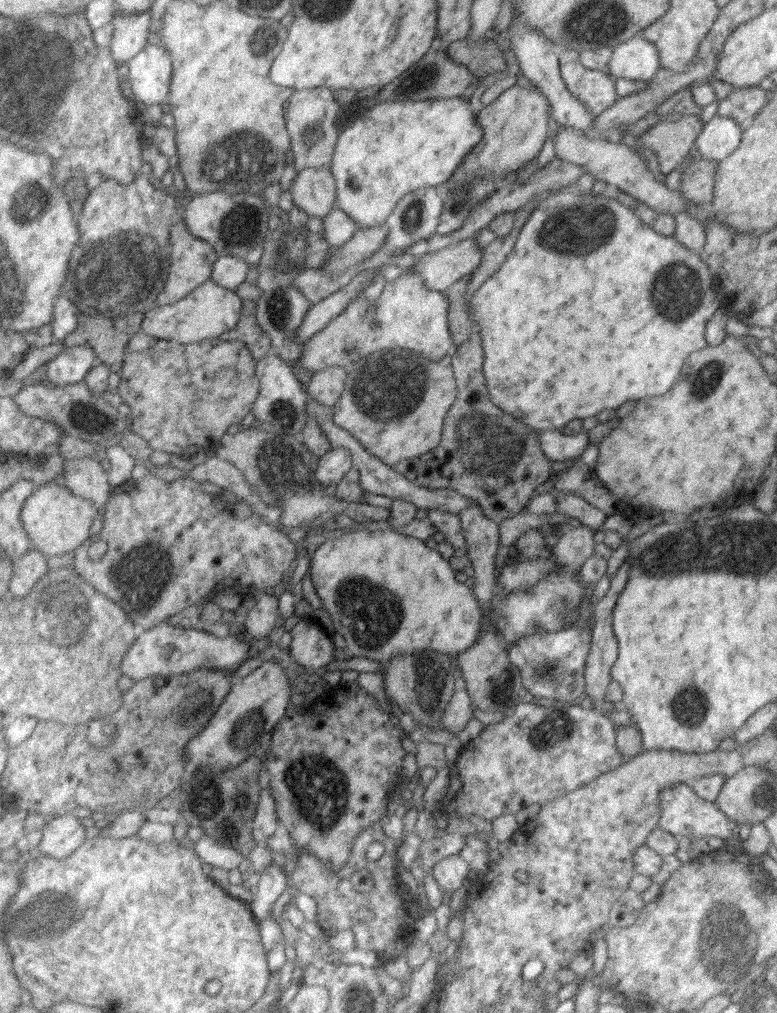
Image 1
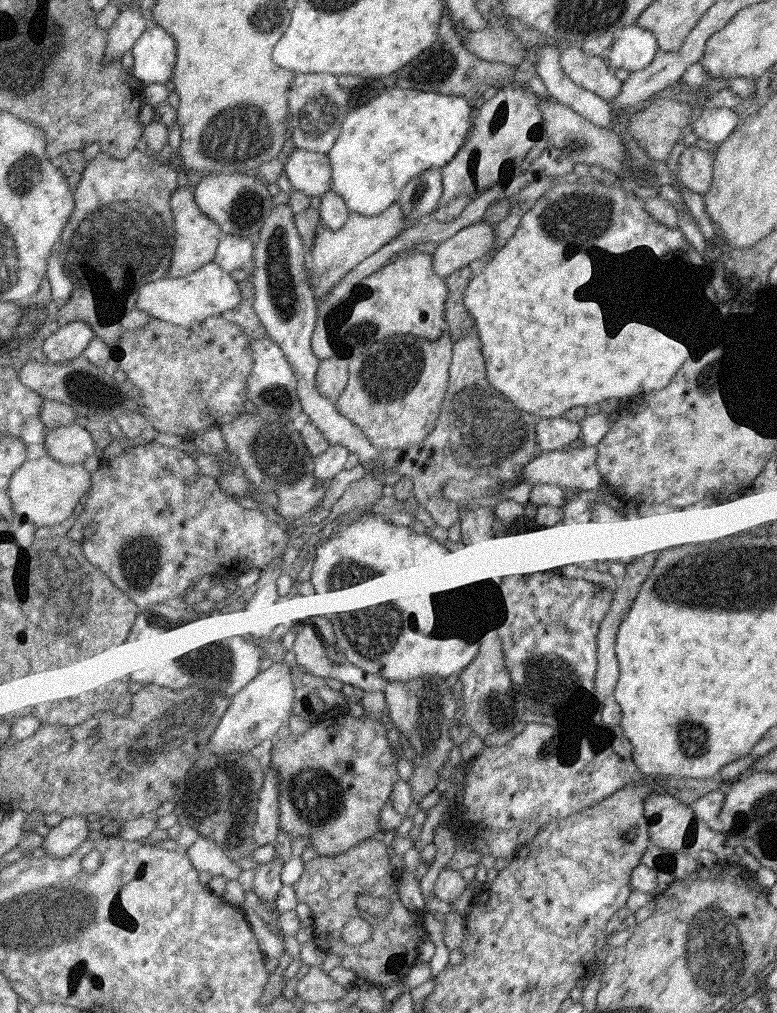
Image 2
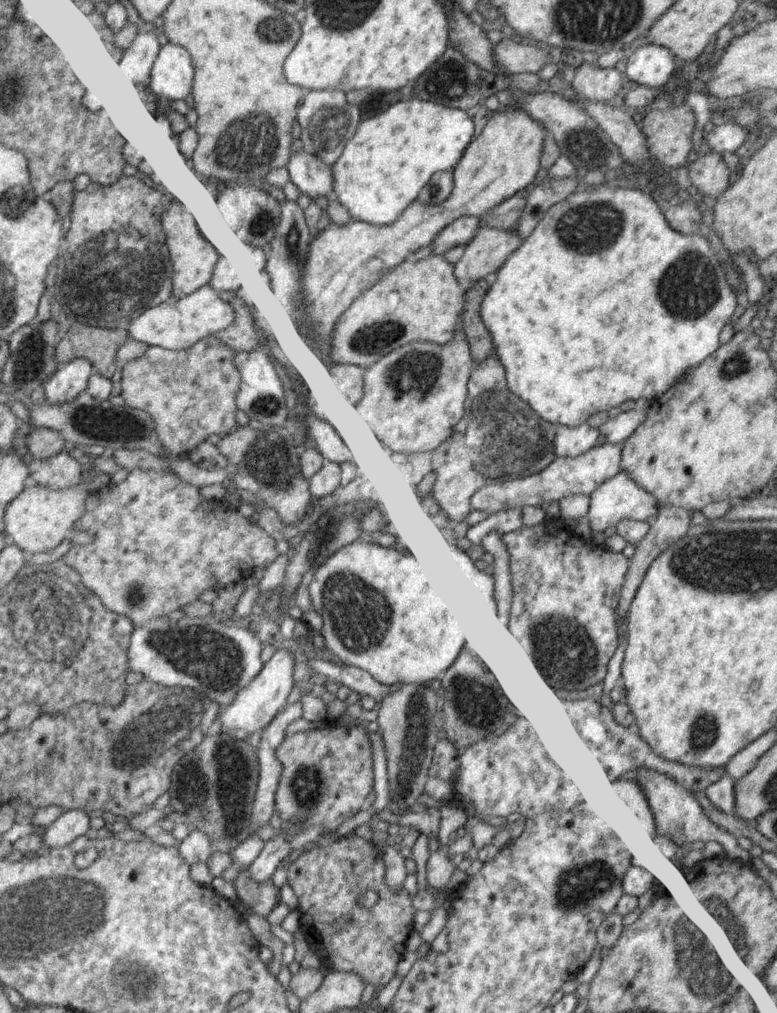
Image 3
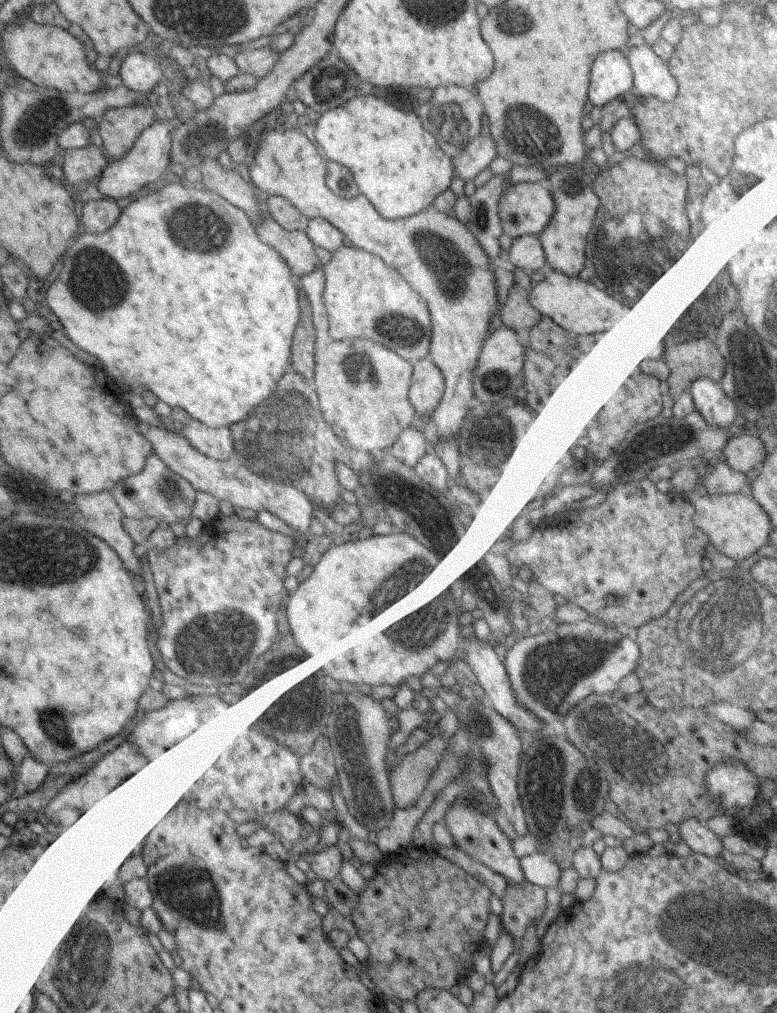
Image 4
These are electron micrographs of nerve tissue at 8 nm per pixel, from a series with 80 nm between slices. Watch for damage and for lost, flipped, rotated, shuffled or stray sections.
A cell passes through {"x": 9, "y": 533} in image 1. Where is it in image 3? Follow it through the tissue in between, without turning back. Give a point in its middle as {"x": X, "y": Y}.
{"x": 4, "y": 478}

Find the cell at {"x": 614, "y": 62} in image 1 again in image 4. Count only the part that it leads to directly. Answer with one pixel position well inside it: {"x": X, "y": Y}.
{"x": 141, "y": 73}

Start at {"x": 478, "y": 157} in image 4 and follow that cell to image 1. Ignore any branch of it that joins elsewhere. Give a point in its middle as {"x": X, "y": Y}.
{"x": 313, "y": 191}

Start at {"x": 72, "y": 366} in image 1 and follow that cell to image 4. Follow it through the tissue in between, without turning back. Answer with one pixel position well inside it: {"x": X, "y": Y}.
{"x": 709, "y": 401}

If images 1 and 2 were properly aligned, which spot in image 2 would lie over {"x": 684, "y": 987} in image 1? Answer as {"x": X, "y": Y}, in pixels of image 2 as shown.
{"x": 676, "y": 997}

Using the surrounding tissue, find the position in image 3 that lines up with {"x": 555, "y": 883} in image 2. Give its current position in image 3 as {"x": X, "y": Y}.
{"x": 539, "y": 878}

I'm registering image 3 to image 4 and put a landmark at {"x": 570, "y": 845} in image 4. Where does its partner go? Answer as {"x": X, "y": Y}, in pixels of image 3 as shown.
{"x": 211, "y": 828}

